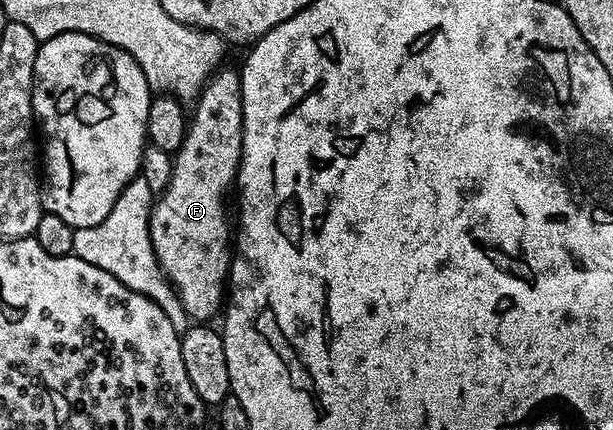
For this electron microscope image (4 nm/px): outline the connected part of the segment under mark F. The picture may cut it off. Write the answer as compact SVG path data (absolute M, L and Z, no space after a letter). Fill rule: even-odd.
M228 65L220 66L219 70L215 72L214 75L211 76L210 79L208 79L207 84L203 86L202 91L199 93L199 98L197 102L194 104L195 107L195 116L194 113L190 116L189 122L187 124L187 135L183 139L183 144L180 145L178 151L174 152L173 155L173 162L172 162L172 176L169 177L167 188L165 188L162 191L162 194L158 196L154 200L152 209L151 209L151 220L149 221L149 237L151 238L151 244L153 245L153 253L157 257L157 261L159 262L159 268L163 270L163 274L166 275L169 282L171 282L172 287L175 288L175 292L177 293L177 297L181 301L181 305L183 306L183 309L185 313L187 314L188 320L191 321L211 321L211 318L214 317L215 314L218 316L220 314L221 308L224 306L225 303L225 284L228 282L229 279L229 268L231 265L231 261L233 258L233 251L232 248L229 246L229 239L227 243L227 190L232 190L233 184L236 182L238 173L239 173L239 159L241 156L243 156L243 98L241 97L241 85L239 84L239 76L240 72L238 70L235 71L231 67L227 67Z

